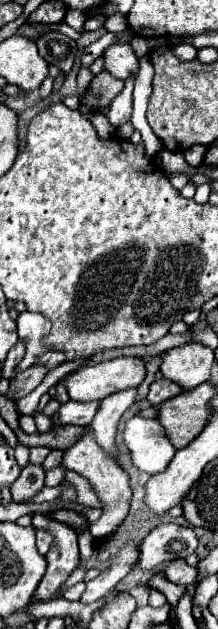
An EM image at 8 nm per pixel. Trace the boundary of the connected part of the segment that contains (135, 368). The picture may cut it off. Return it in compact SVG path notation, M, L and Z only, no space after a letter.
M115 358L99 362L95 366L83 366L73 374L61 378L71 400L87 402L101 400L111 392L139 386L145 378L145 366L141 358Z

